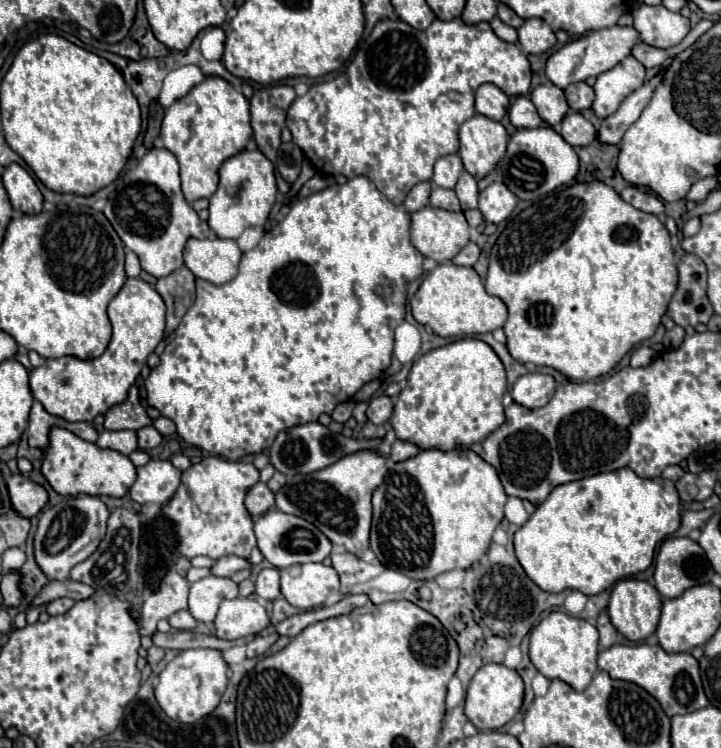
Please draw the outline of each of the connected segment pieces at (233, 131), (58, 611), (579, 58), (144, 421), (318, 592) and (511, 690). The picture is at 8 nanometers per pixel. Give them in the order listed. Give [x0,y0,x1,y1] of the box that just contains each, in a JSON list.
[[162,77,252,203],[48,599,74,617],[546,27,640,87],[104,385,152,429],[280,563,338,611],[464,663,524,731]]

